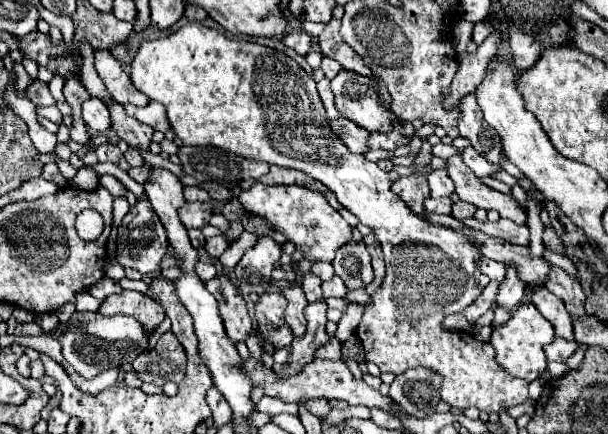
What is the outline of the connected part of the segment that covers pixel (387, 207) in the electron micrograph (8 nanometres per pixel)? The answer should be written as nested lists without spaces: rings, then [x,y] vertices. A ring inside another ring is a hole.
[[[190,21],[164,39],[144,41],[130,67],[130,79],[136,89],[166,107],[172,131],[184,145],[214,145],[246,159],[258,159],[270,165],[302,171],[324,183],[342,207],[354,213],[360,223],[374,229],[382,245],[386,277],[380,289],[372,293],[370,303],[364,305],[364,315],[356,329],[356,337],[360,339],[368,361],[374,361],[380,371],[388,371],[392,375],[424,365],[426,369],[442,375],[440,395],[458,409],[478,407],[480,411],[504,411],[528,399],[528,381],[502,373],[500,365],[496,365],[490,342],[478,341],[468,332],[446,331],[442,325],[444,317],[472,305],[489,283],[489,278],[474,265],[480,251],[474,245],[468,245],[468,241],[464,241],[458,233],[432,225],[412,213],[408,205],[390,191],[390,177],[384,169],[370,163],[364,155],[348,151],[348,147],[330,129],[326,109],[316,91],[316,81],[294,59],[274,47],[244,39],[236,41],[216,29],[200,25],[198,21]]]

